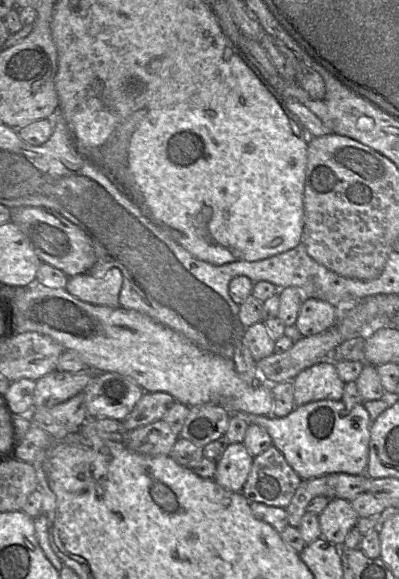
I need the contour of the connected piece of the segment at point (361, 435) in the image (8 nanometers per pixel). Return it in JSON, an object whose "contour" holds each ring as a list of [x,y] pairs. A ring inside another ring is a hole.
{"contour":[[[321,400],[295,407],[285,417],[231,413],[248,425],[264,428],[272,444],[283,454],[288,464],[302,479],[312,479],[335,473],[366,474],[369,459],[370,426],[372,420],[362,404],[348,408],[342,400]]]}

